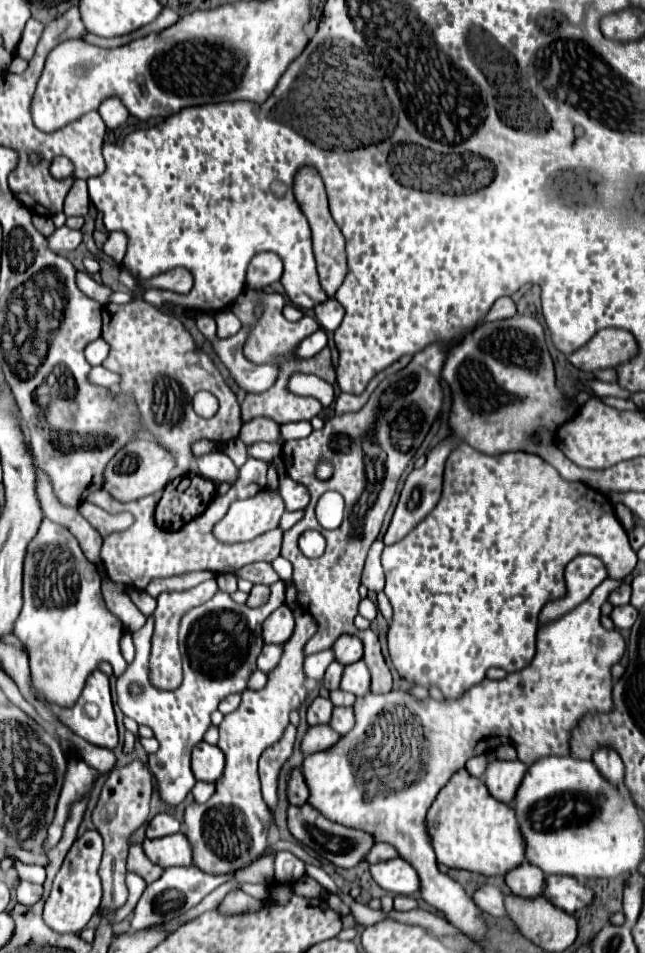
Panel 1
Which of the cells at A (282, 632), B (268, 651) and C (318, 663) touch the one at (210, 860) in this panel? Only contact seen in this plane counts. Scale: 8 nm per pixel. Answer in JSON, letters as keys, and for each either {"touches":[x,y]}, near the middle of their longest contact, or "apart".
{"A":{"touches":[293,628]},"B":{"touches":[278,661]},"C":{"touches":[303,670]}}

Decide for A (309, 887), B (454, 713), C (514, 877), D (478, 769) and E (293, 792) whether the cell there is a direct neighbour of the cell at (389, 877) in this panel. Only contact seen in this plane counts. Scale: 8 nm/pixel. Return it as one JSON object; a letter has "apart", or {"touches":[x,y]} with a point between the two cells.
{"A":"apart","B":{"touches":[414,870]},"C":"apart","D":"apart","E":"apart"}

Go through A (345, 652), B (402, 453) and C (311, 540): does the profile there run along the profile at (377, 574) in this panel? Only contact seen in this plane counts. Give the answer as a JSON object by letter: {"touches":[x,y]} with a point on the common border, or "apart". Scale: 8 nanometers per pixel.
{"A":"apart","B":{"touches":[364,561]},"C":"apart"}

